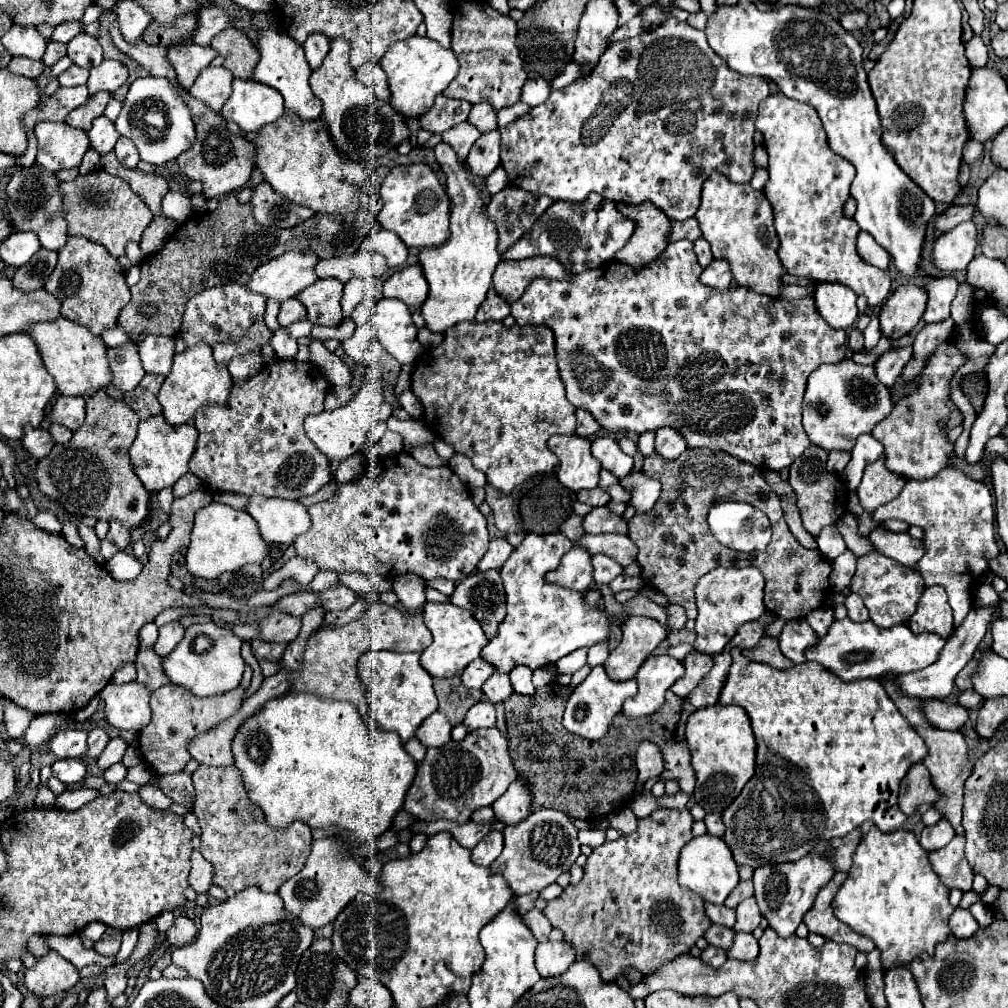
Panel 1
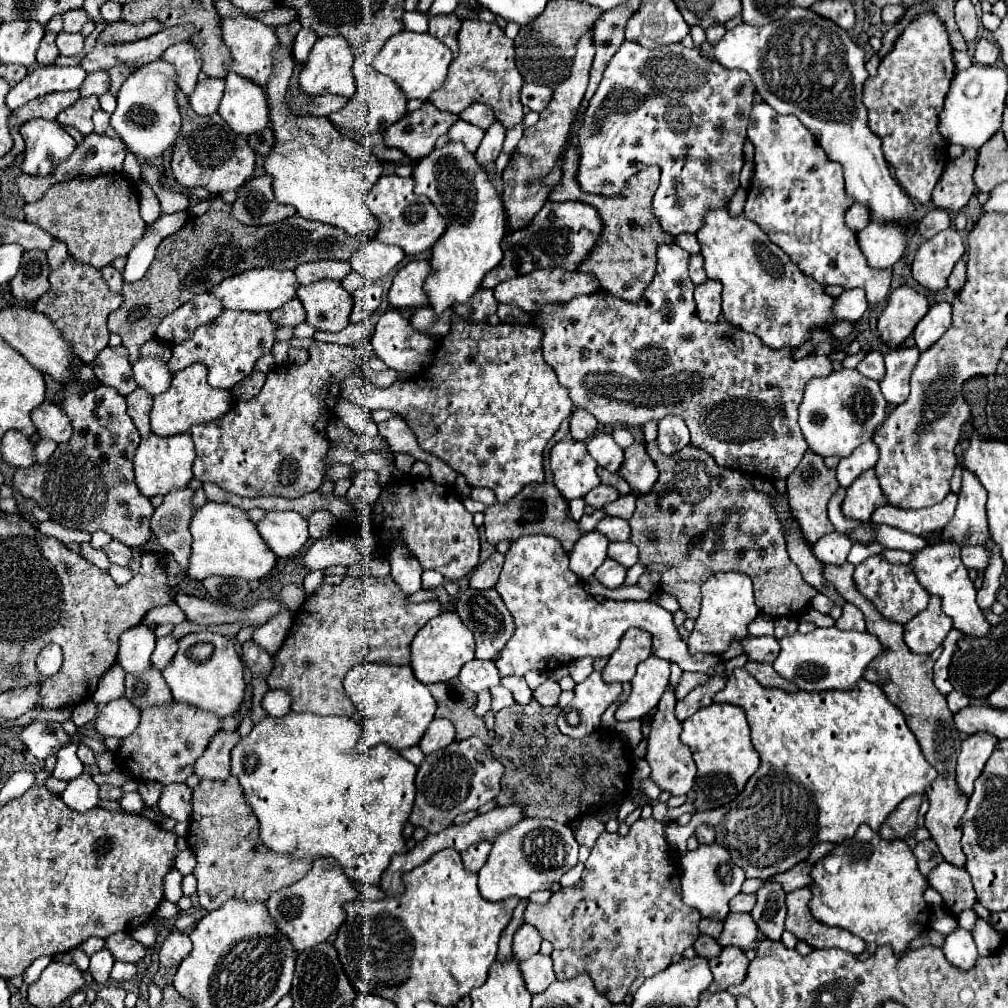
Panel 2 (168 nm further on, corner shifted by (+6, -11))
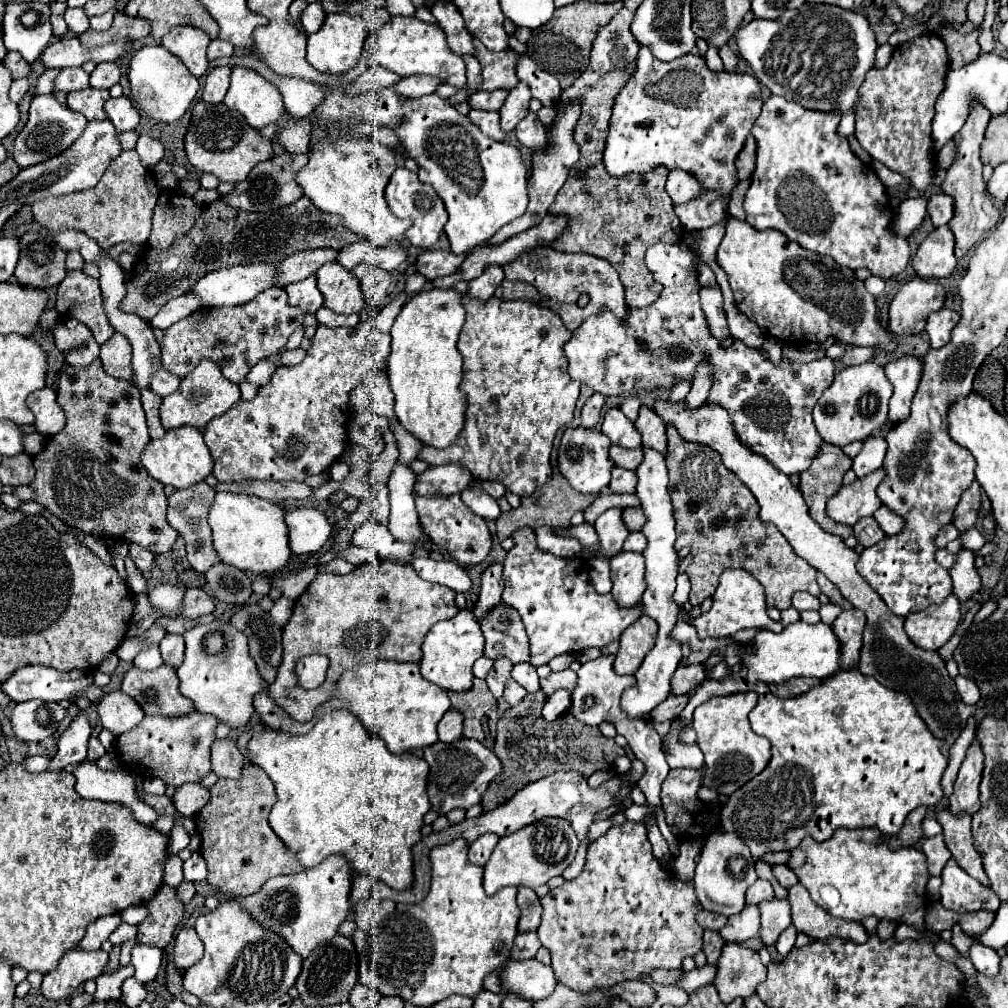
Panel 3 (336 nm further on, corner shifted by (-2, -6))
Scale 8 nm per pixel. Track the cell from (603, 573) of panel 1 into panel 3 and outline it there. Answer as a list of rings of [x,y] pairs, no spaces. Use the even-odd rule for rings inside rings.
[[[617,553],[609,559],[613,591],[611,595],[621,607],[633,607],[645,591],[645,561],[641,553]]]

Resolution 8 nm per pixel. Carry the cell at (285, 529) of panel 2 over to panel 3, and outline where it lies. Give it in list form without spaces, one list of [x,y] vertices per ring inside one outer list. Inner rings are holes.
[[[315,507],[287,511],[285,523],[289,529],[289,547],[295,555],[319,551],[331,535],[331,525],[327,517]]]

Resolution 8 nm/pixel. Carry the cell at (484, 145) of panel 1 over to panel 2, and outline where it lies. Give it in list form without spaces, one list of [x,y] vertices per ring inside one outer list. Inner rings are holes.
[[[499,120],[493,122],[491,128],[487,128],[485,138],[483,138],[481,146],[475,152],[479,164],[489,166],[491,162],[497,160],[497,156],[501,152],[501,146],[503,146],[503,140],[505,140],[505,132],[507,132],[507,128],[503,124],[499,124]]]

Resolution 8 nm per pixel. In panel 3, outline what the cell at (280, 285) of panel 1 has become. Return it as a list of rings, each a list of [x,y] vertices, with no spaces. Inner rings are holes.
[[[267,263],[223,267],[199,279],[191,293],[201,297],[205,307],[243,305],[249,299],[255,299],[259,291],[275,287],[275,275],[275,267]]]

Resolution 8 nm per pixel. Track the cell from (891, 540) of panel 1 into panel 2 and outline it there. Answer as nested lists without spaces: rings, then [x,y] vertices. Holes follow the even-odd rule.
[[[955,542],[933,544],[933,546],[927,546],[923,552],[915,552],[915,560],[911,562],[911,566],[915,568],[915,574],[917,574],[919,582],[923,584],[923,588],[929,594],[941,598],[941,610],[953,618],[953,624],[957,630],[961,630],[963,634],[971,632],[973,636],[983,636],[983,632],[987,632],[987,628],[991,628],[975,602],[977,590],[967,574],[967,568],[961,562],[959,546]]]

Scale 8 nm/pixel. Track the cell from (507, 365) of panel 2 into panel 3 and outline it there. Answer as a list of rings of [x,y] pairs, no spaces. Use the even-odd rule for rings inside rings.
[[[465,295],[463,307],[467,317],[459,333],[457,349],[463,355],[461,391],[467,397],[465,425],[457,439],[445,449],[423,445],[419,459],[431,465],[457,463],[465,467],[473,479],[499,481],[519,497],[527,497],[537,487],[551,481],[553,437],[559,427],[573,419],[573,409],[579,397],[579,383],[567,373],[567,359],[563,353],[563,345],[569,341],[571,331],[563,325],[559,315],[531,301],[503,301],[497,297],[477,301]]]

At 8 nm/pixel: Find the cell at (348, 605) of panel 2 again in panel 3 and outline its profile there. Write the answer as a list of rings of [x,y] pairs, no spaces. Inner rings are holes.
[[[371,561],[349,575],[335,575],[335,573],[317,573],[315,581],[309,589],[295,601],[293,617],[283,629],[283,661],[277,671],[277,679],[269,687],[269,695],[283,707],[291,719],[295,721],[309,721],[315,709],[335,697],[335,687],[339,677],[359,663],[357,657],[383,657],[393,661],[419,661],[421,659],[421,643],[425,633],[431,629],[433,623],[451,619],[459,611],[455,603],[455,591],[437,583],[423,581],[411,565],[403,563],[389,563],[389,561]],[[307,655],[327,655],[329,657],[329,673],[321,687],[317,689],[303,689],[297,683],[295,665],[301,657]]]

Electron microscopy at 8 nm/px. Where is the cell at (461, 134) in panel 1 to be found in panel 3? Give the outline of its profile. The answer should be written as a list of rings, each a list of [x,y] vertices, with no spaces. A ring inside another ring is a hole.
[[[471,109],[469,115],[471,123],[475,123],[485,135],[491,135],[491,139],[495,141],[503,141],[505,133],[499,127],[499,113],[497,111],[475,111]]]

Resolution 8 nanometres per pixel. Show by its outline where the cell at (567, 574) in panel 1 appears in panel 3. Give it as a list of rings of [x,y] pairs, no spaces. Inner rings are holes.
[[[607,509],[599,515],[595,521],[595,531],[599,535],[599,549],[589,559],[611,559],[621,551],[623,541],[629,535],[621,521],[621,509]]]

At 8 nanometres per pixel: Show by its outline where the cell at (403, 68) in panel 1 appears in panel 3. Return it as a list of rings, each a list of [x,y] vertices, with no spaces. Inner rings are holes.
[[[391,17],[391,21],[367,41],[373,59],[397,75],[431,75],[453,87],[465,85],[465,63],[447,47],[445,31],[435,23],[425,23],[417,17]]]

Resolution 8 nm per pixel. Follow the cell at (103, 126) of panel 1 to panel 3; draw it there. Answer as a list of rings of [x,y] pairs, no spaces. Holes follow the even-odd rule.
[[[127,97],[109,99],[105,103],[105,113],[107,113],[107,117],[111,119],[111,123],[115,125],[115,129],[119,133],[133,131],[139,123],[139,111],[135,109],[131,99],[127,99]]]

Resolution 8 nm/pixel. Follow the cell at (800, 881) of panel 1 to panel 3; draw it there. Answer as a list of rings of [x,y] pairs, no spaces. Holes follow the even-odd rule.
[[[771,899],[759,903],[761,911],[761,939],[765,945],[773,945],[777,937],[791,925],[791,911],[787,899]]]

